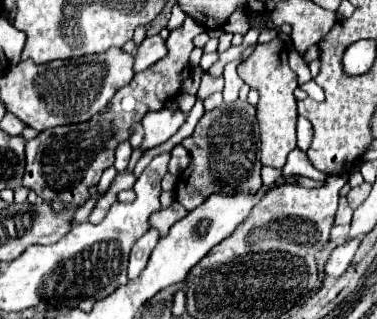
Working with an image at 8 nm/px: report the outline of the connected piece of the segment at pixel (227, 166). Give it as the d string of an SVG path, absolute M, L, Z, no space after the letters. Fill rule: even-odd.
M247 101L223 103L221 107L207 111L191 137L183 139L183 145L191 151L193 163L183 171L177 181L177 201L187 209L199 207L211 193L255 193L261 183L261 161L259 161L259 125L257 109Z

